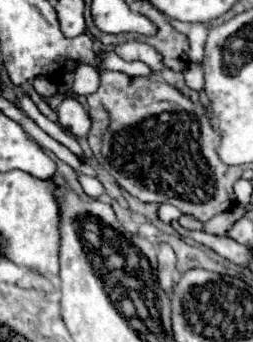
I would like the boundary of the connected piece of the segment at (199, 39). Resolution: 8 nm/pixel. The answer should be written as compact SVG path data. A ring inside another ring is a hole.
M171 21L171 25L185 33L189 43L191 43L191 51L189 51L189 59L191 63L199 63L201 57L203 57L203 45L205 45L205 39L207 39L207 27L205 23L181 23L181 21Z

